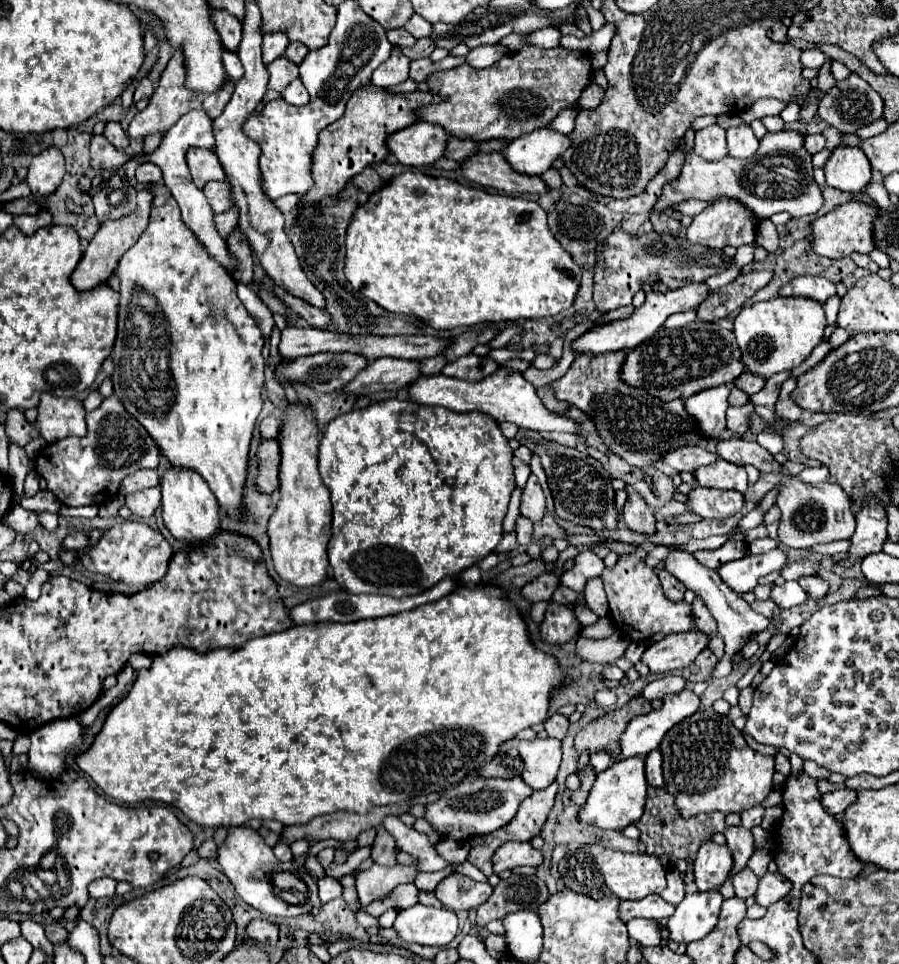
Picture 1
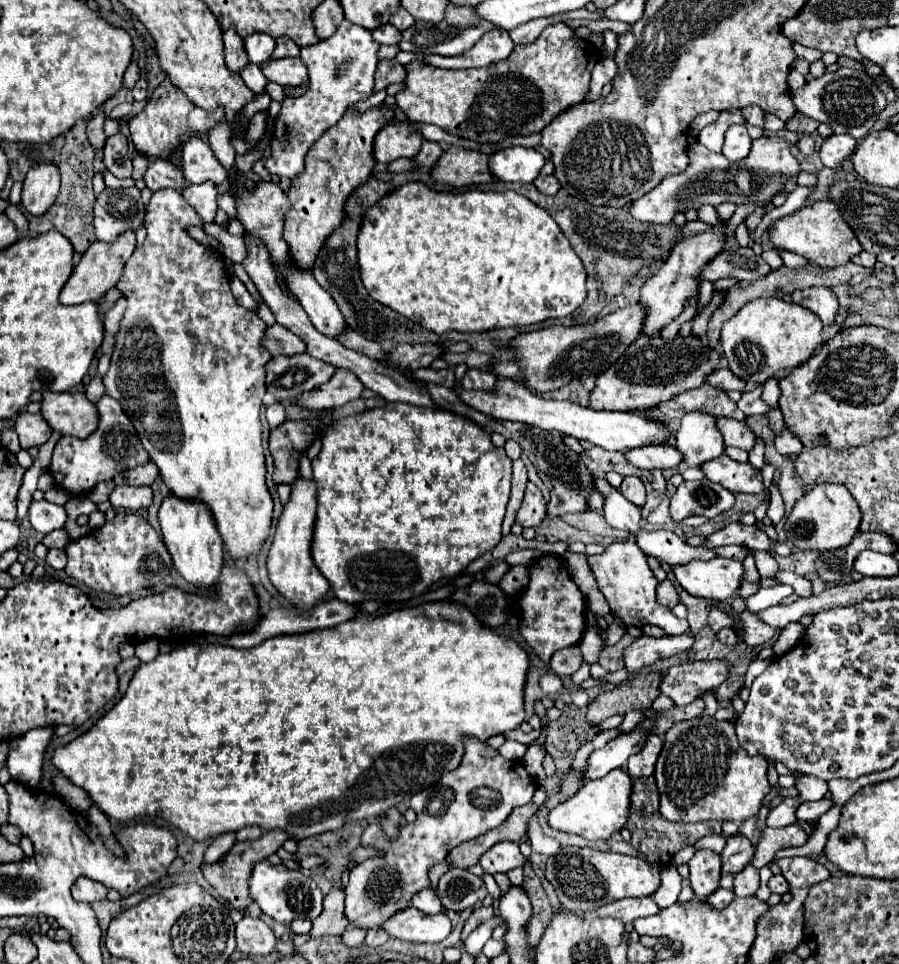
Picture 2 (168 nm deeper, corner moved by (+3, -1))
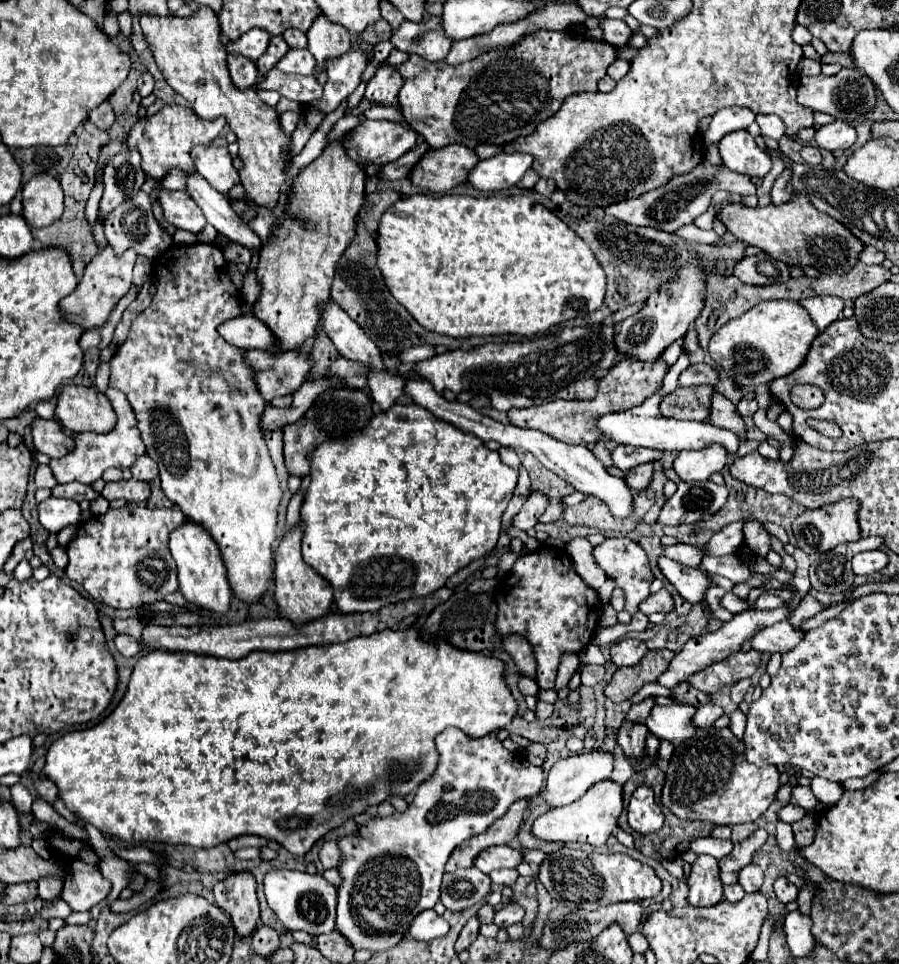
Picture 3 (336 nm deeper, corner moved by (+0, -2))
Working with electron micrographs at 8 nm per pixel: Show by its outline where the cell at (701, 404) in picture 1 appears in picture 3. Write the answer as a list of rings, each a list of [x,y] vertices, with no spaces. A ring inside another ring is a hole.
[[[719,444],[705,446],[703,450],[681,452],[673,464],[681,480],[707,480],[713,472],[721,472],[727,464],[727,450]]]

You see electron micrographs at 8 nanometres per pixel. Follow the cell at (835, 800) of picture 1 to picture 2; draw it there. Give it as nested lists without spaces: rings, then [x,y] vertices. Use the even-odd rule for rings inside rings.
[[[820,799],[820,801],[806,801],[796,809],[796,819],[798,821],[808,821],[808,823],[816,823],[820,819],[820,815],[824,815],[828,809],[832,807],[832,801],[828,799]]]

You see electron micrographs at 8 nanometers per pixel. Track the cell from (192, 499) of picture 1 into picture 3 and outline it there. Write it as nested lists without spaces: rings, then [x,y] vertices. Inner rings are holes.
[[[189,518],[177,526],[171,532],[169,538],[169,550],[177,562],[177,576],[179,576],[179,590],[183,592],[183,596],[201,608],[225,614],[229,610],[229,600],[233,596],[229,580],[227,580],[227,568],[223,562],[223,556],[219,552],[219,546],[215,544],[215,540],[205,534],[205,530],[201,526],[195,526],[195,522],[191,522]]]

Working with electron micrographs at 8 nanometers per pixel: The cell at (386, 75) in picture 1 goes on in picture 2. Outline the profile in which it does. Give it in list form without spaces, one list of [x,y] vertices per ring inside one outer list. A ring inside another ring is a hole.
[[[382,59],[376,67],[374,93],[386,89],[392,83],[402,83],[406,79],[406,69],[396,59]]]

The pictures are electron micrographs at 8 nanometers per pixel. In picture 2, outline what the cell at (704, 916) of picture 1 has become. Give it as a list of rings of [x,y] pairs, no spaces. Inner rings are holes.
[[[720,887],[720,889],[716,889],[716,893],[712,893],[706,901],[718,909],[718,907],[726,907],[726,905],[730,905],[730,903],[734,901],[734,897],[736,897],[734,891],[730,891],[730,889],[722,889],[722,887]]]

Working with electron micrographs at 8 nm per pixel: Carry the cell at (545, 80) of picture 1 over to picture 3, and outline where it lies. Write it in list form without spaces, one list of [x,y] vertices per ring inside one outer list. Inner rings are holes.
[[[539,30],[527,34],[527,38],[515,46],[509,46],[507,50],[489,50],[487,54],[459,66],[449,66],[443,60],[427,62],[425,58],[411,54],[409,60],[397,68],[403,76],[399,106],[407,124],[421,134],[431,148],[443,148],[453,142],[471,148],[477,148],[479,144],[505,144],[533,134],[539,122],[553,116],[567,96],[579,92],[597,92],[597,82],[605,76],[607,66],[615,62],[615,58],[617,52],[611,44],[585,38],[573,30]]]

